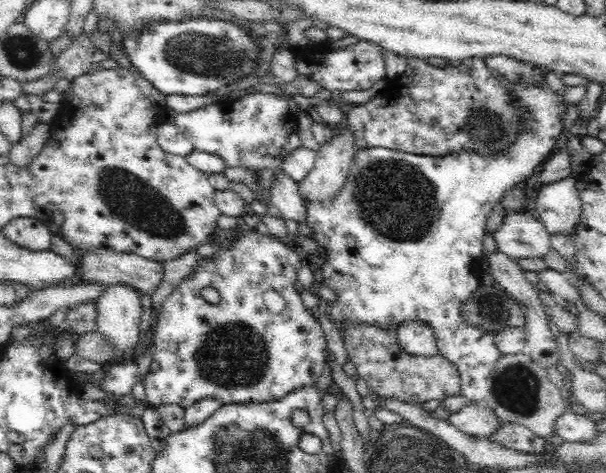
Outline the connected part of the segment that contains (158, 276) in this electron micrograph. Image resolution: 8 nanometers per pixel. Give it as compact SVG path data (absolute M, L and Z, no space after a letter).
M92 249L83 260L79 260L79 275L77 282L99 282L114 286L121 284L141 290L144 294L152 295L161 285L165 269L161 263L144 259L132 254L117 254L111 249Z

